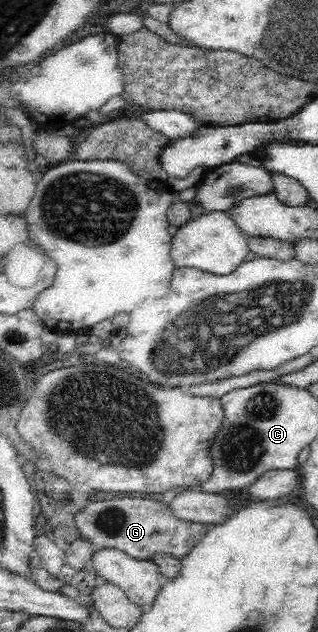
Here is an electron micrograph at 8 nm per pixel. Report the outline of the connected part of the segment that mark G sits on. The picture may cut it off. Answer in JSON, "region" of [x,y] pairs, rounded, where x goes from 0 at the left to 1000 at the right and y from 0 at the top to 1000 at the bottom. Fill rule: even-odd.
{"region":[[[431,786],[352,788],[299,794],[267,793],[261,804],[236,813],[236,828],[252,843],[302,867],[362,867],[381,870],[406,881],[431,886],[481,889],[484,877],[519,875],[569,886],[645,850],[645,845],[676,829],[626,829],[623,826],[575,824],[563,821],[525,796]]]}

